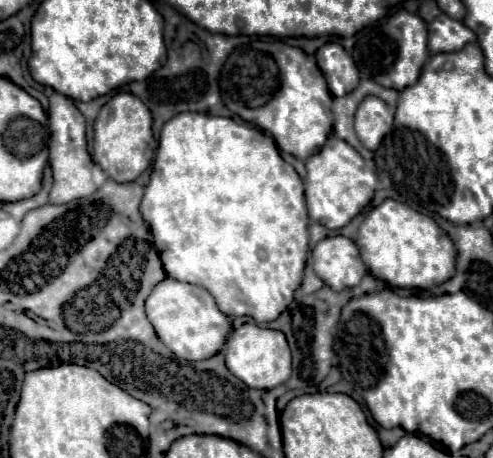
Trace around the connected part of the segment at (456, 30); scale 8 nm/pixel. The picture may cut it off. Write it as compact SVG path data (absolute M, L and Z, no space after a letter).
M439 15L435 21L427 25L429 29L429 51L431 55L437 53L455 53L457 49L463 49L467 43L475 43L475 33L463 25L461 21L455 21L447 15Z

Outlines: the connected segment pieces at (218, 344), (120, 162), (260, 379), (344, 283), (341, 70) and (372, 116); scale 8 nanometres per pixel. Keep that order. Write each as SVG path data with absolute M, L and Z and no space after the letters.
M163 279L157 283L147 297L145 303L147 319L151 321L157 337L179 357L187 361L203 361L213 357L221 351L229 331L231 331L231 319L223 315L211 297L209 291L203 287L181 283L177 279Z
M117 93L107 101L95 121L95 145L93 161L117 183L135 181L149 165L155 155L155 139L151 133L151 113L139 97L133 93Z
M245 323L231 333L223 353L227 359L227 369L251 389L273 389L291 377L291 351L281 331Z
M343 235L327 237L317 243L313 249L313 269L333 291L359 285L361 277L367 273L357 245Z
M325 43L321 49L317 49L315 59L327 79L329 91L335 97L343 97L345 93L351 93L357 87L359 71L353 59L339 43Z
M365 97L355 113L355 131L367 149L377 149L391 131L393 111L379 97Z

